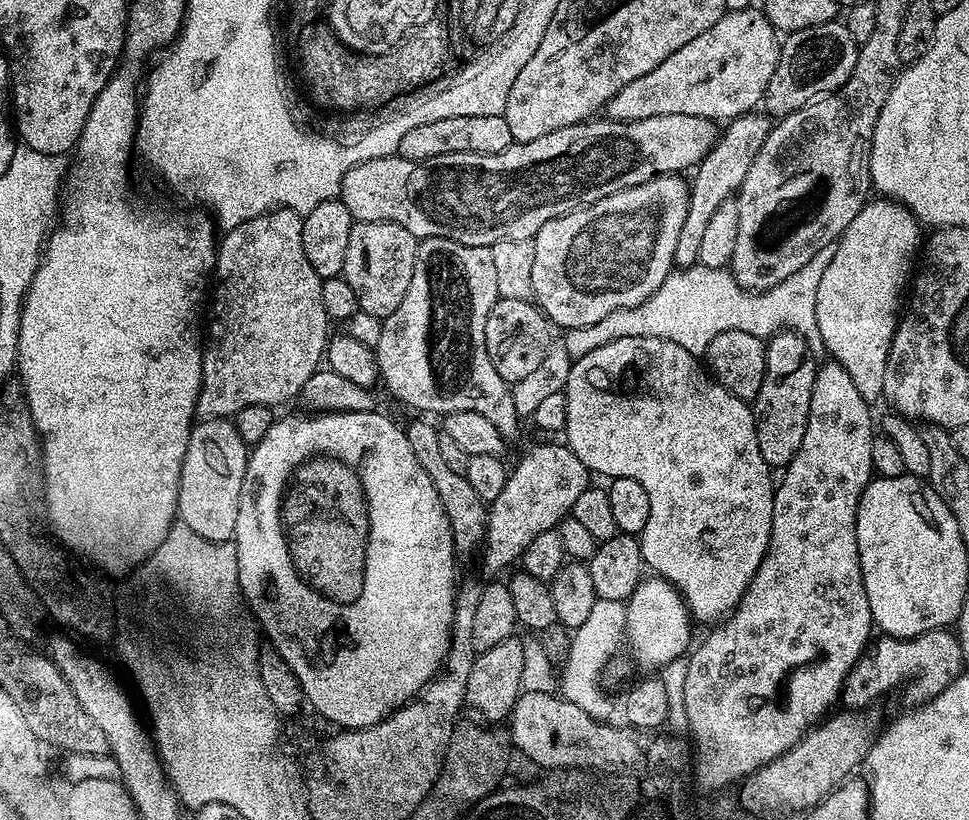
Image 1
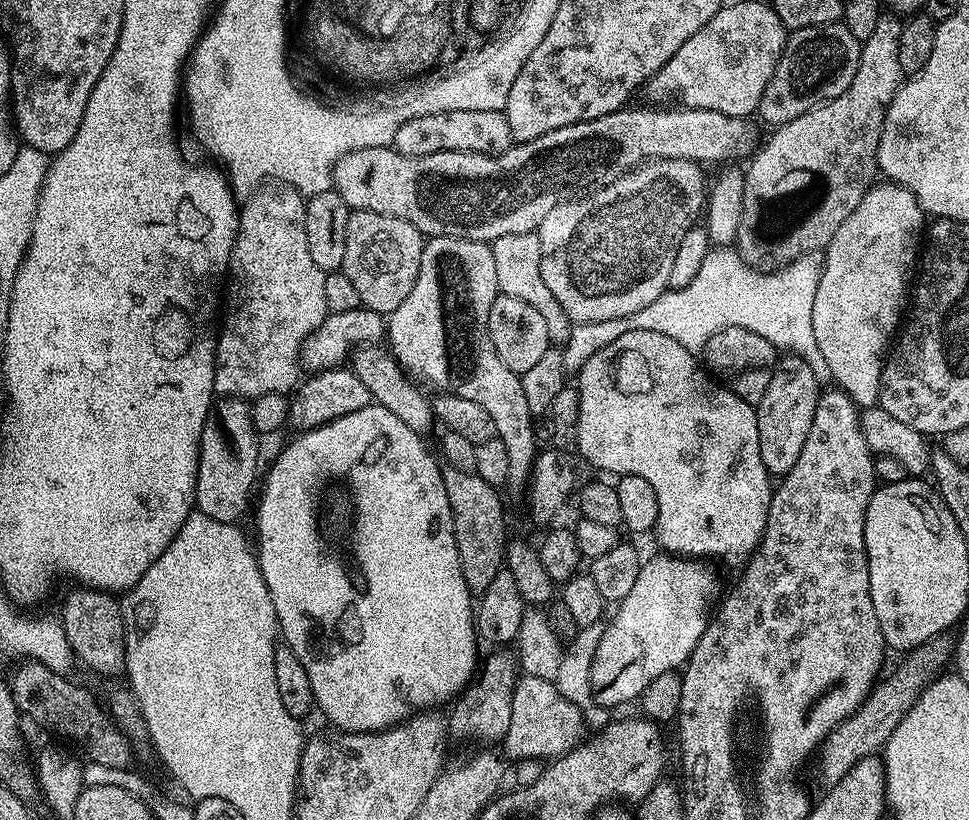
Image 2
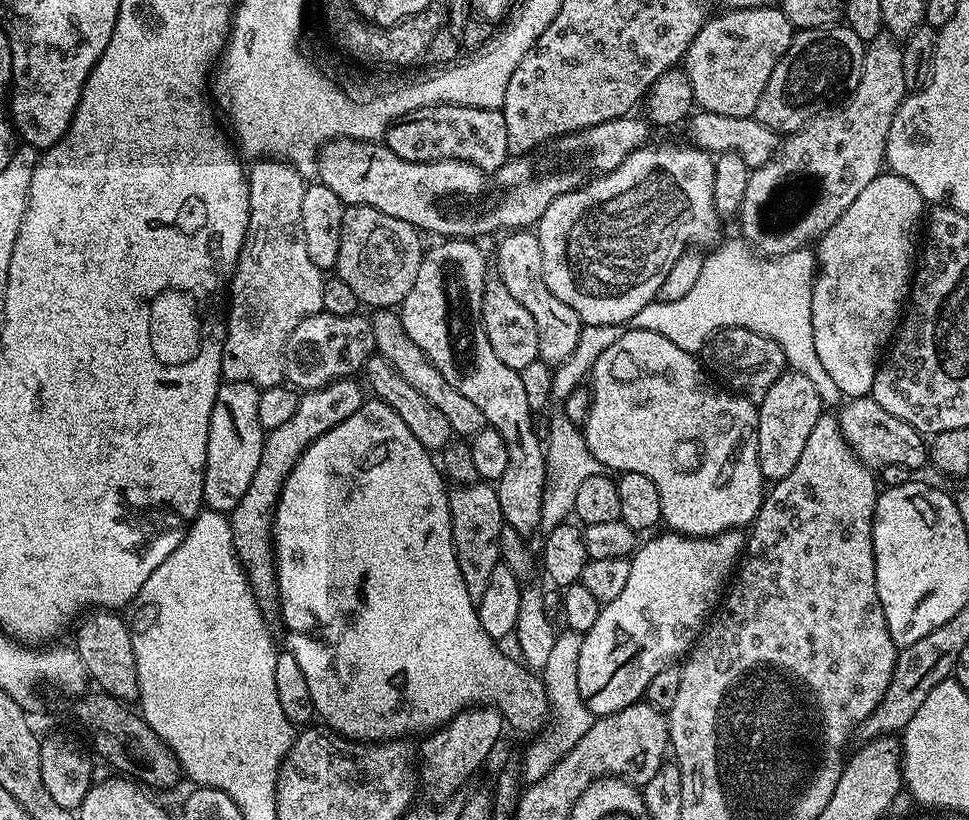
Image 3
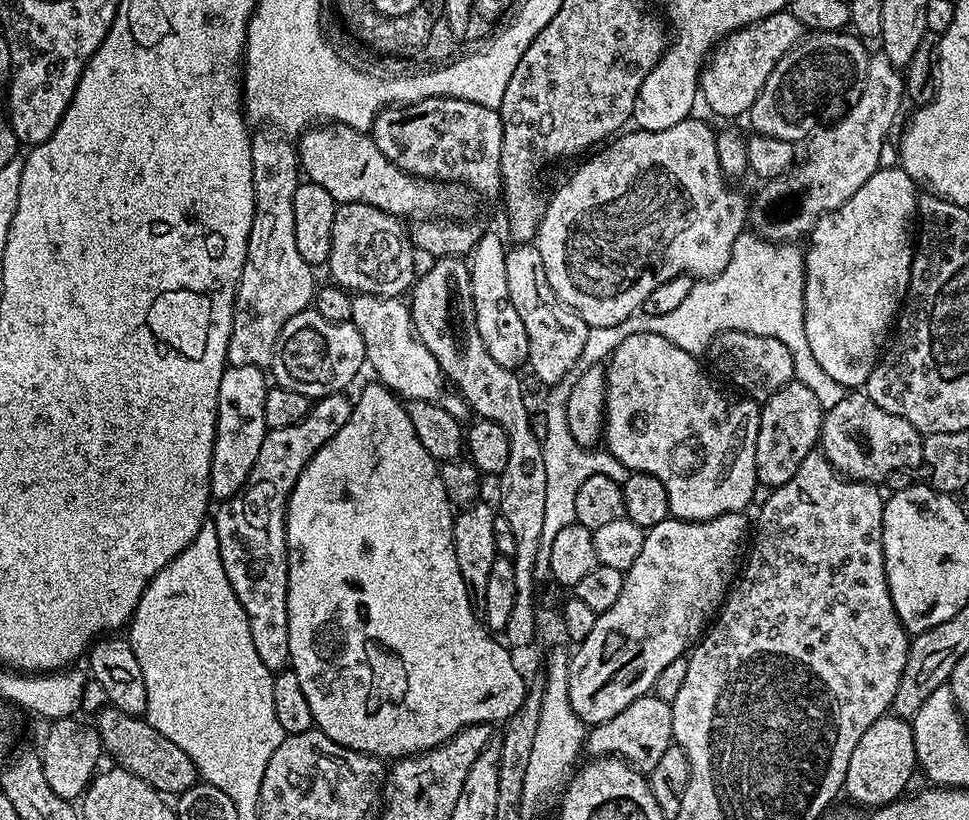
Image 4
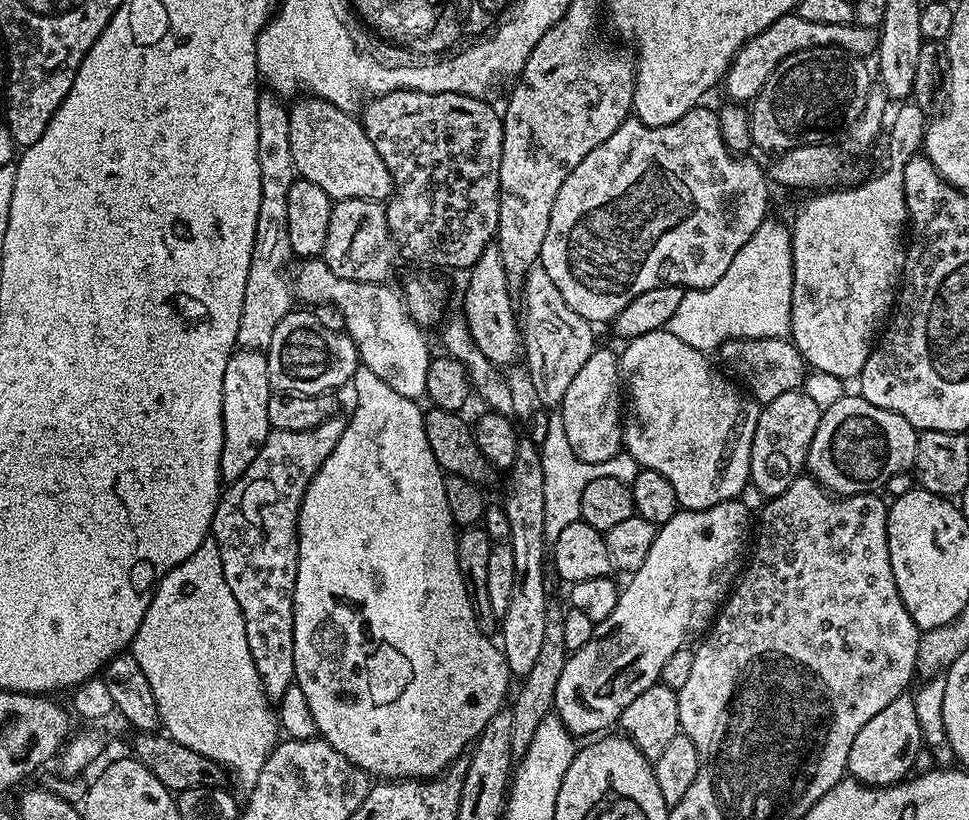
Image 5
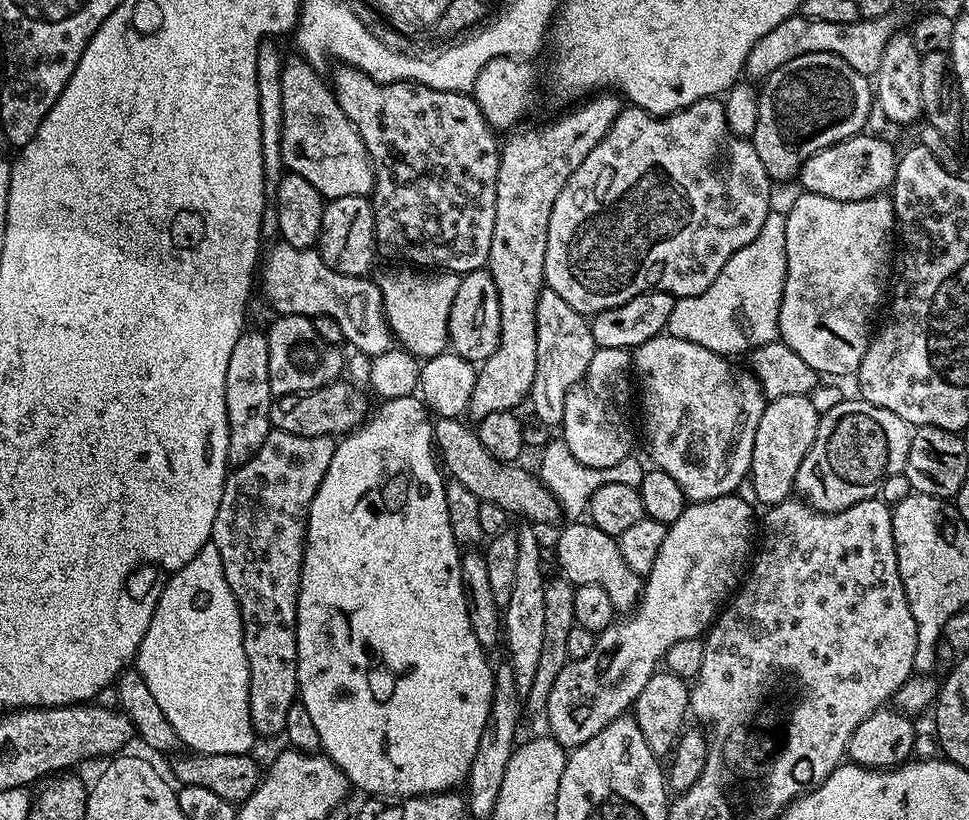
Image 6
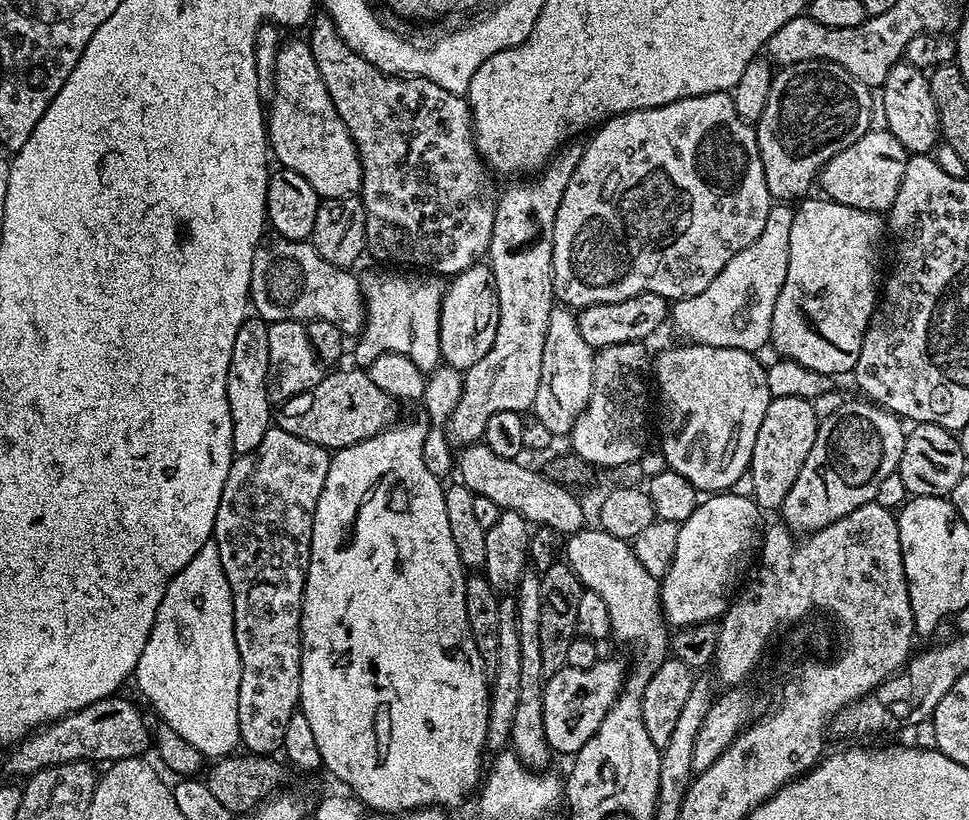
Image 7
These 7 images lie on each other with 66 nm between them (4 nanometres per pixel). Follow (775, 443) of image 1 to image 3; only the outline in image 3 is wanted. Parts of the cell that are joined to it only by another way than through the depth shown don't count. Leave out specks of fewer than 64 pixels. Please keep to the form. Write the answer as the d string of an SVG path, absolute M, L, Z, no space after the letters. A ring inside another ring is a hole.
M785 370L766 390L766 398L759 401L756 417L756 449L760 463L760 475L765 481L775 482L786 478L790 470L802 458L802 449L806 446L806 438L810 438L810 430L814 430L814 422L822 415L822 405L818 390L813 382L798 372Z

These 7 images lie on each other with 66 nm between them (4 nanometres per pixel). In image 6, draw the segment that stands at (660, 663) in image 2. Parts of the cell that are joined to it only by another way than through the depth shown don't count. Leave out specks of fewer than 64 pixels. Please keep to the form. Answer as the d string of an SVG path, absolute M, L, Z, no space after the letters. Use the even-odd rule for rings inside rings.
M740 494L689 503L682 510L682 518L667 525L667 530L652 569L643 581L640 603L627 618L617 619L597 635L594 650L586 654L586 658L569 660L562 674L558 674L558 679L555 680L554 690L550 690L550 702L546 709L547 731L565 750L590 742L590 738L594 738L598 730L614 722L614 718L625 715L635 705L646 682L650 682L652 675L657 672L658 665L670 646L686 638L703 637L720 615L726 601L733 595L734 589L741 583L742 573L749 563L754 544L748 541L752 536L752 508Z

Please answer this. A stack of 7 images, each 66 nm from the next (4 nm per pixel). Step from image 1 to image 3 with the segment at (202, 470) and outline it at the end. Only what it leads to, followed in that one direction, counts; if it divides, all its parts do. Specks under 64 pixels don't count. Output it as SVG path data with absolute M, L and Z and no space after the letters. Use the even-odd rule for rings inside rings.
M224 382L214 398L204 467L204 504L213 512L231 514L242 494L246 494L246 486L250 486L254 470L258 470L258 458L262 458L266 435L258 422L259 397L260 392L254 384Z

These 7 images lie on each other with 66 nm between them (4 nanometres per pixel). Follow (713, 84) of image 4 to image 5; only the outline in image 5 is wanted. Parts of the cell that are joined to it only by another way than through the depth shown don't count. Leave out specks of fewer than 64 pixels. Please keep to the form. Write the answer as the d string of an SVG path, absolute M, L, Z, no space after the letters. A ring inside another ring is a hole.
M789 14L778 18L766 30L762 30L754 38L750 38L738 50L732 59L732 65L724 75L722 88L728 91L727 99L732 102L751 102L762 90L766 78L770 78L772 71L777 68L790 54L798 54L807 48L839 48L850 56L868 58L875 53L878 43L878 32L875 28L867 28L855 22L830 26L826 22L806 22L806 18Z

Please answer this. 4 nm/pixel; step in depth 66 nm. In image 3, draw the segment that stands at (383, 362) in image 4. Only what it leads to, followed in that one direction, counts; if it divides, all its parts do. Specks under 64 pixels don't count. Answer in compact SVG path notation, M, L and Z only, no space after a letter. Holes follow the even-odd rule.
M380 310L373 316L376 317L371 317L370 323L375 351L384 359L389 360L394 366L394 370L398 370L398 374L402 374L402 378L406 378L406 382L410 382L410 386L414 386L414 390L418 390L418 394L422 394L434 407L442 410L446 422L450 422L453 433L457 437L470 438L474 434L478 434L478 430L486 427L482 410L478 410L478 406L474 406L474 402L470 402L470 398L462 398L462 394L458 394L458 390L454 390L454 386L450 386L450 382L446 382L446 378L442 378L438 369L433 368L421 349L410 342L400 326L400 318L395 311Z

